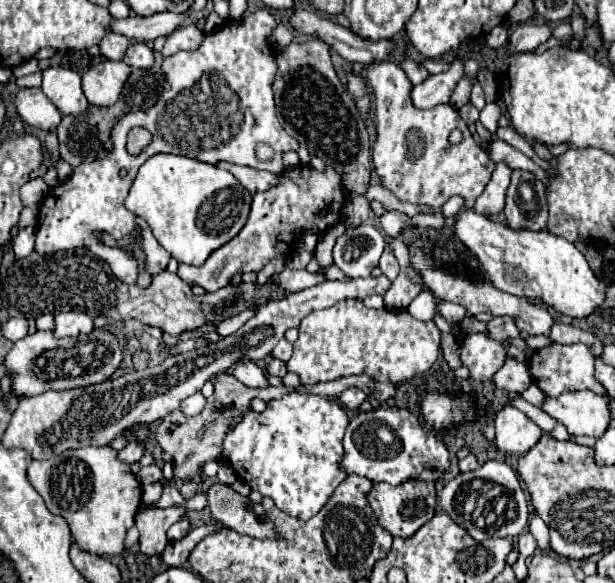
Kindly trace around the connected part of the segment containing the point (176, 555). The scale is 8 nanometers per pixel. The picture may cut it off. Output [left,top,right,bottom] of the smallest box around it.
[161,522,219,566]

